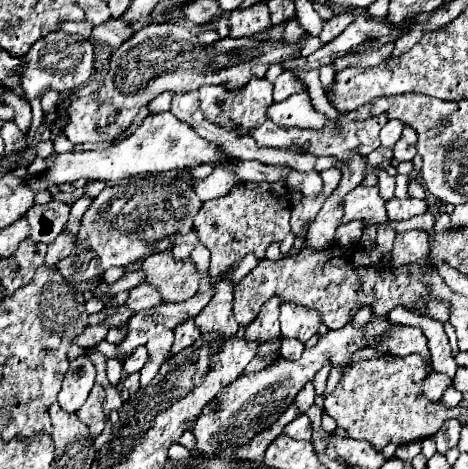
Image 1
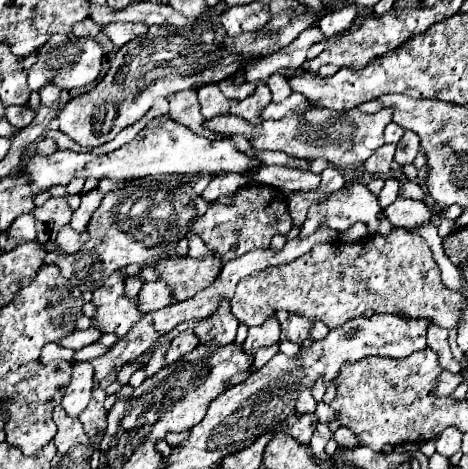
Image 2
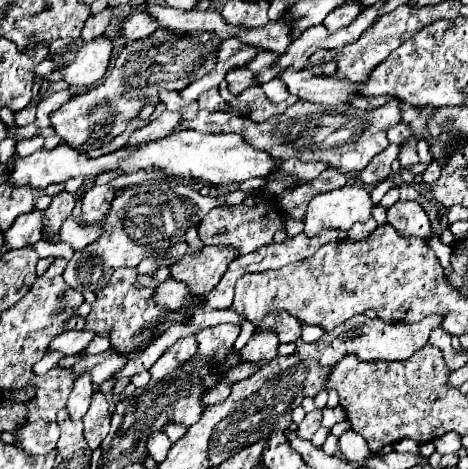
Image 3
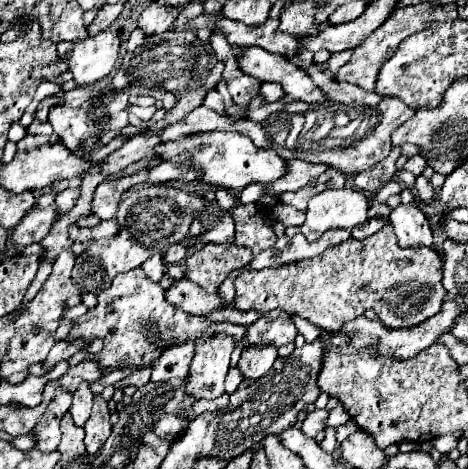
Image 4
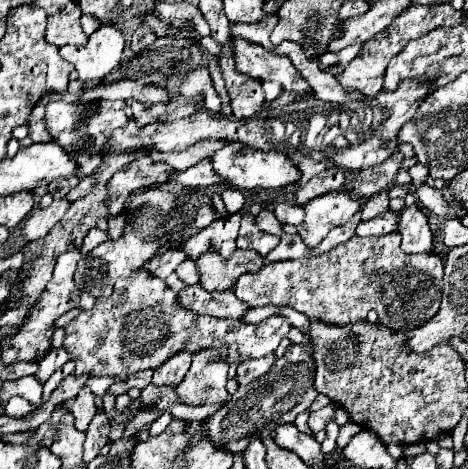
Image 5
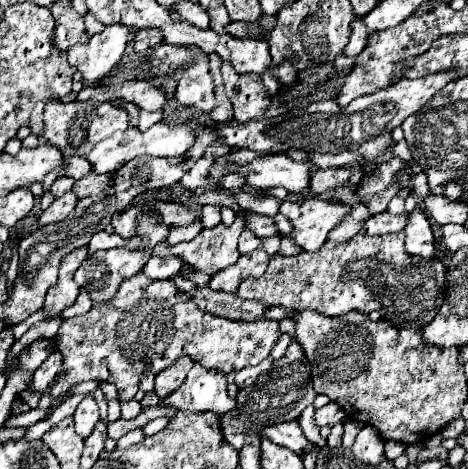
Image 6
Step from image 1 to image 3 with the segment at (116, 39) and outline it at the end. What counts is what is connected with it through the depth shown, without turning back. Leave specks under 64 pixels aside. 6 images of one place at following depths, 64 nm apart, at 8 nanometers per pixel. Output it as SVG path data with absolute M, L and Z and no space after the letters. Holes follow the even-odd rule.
M140 12L122 24L120 38L124 38L124 40L146 38L146 36L152 36L152 32L156 32L158 28L162 28L162 26L158 24L158 20L154 16L150 16L148 12Z

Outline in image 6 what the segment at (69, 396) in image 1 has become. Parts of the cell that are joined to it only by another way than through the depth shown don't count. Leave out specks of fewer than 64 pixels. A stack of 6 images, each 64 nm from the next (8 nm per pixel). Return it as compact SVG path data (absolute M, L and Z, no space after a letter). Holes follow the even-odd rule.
M86 396L86 398L80 402L80 406L76 408L76 412L74 412L76 434L86 440L86 438L92 434L92 430L96 428L98 420L100 420L100 410L98 410L96 400L94 400L92 396Z

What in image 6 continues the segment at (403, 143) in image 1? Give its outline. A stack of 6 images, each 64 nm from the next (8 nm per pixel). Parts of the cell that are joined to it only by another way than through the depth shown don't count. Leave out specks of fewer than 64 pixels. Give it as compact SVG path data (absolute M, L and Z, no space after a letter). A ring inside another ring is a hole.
M424 172L414 174L413 193L419 197L420 202L426 200L426 196L428 196L428 182L426 182L426 174Z

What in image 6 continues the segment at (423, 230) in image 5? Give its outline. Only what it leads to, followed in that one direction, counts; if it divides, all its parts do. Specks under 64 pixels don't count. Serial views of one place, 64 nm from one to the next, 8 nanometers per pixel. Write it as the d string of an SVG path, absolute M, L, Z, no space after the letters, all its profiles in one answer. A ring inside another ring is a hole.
M416 208L404 228L406 232L406 252L422 258L434 258L434 236L426 214Z

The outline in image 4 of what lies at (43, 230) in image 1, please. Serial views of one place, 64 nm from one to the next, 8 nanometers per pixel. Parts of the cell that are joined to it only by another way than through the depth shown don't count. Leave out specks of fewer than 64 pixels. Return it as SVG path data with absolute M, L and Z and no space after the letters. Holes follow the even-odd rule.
M80 188L64 190L62 194L58 194L58 196L56 196L56 204L60 204L60 216L62 216L64 212L68 212L68 208L72 208L72 206L76 204L78 196L80 196Z

